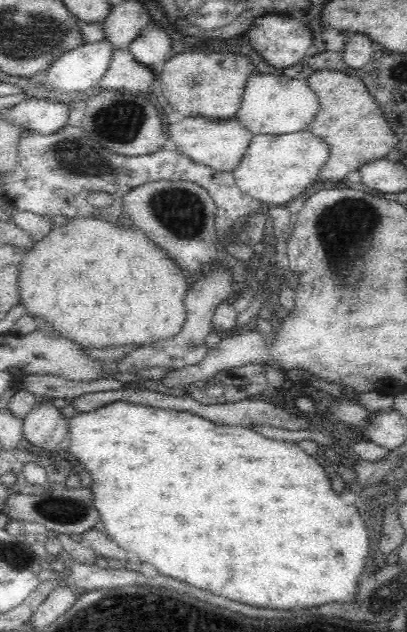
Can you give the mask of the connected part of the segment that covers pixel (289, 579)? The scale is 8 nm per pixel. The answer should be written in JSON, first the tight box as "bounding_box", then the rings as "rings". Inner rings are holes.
{"bounding_box":[67,401,369,608],"rings":[[[115,401],[105,406],[96,408],[94,411],[78,412],[71,418],[69,418],[69,433],[67,436],[68,454],[67,457],[74,461],[74,464],[83,464],[85,470],[89,470],[91,476],[93,476],[93,482],[91,482],[91,490],[95,494],[95,500],[93,500],[93,507],[97,508],[97,512],[101,515],[101,521],[105,526],[104,533],[113,539],[113,542],[117,543],[119,547],[127,550],[133,550],[141,562],[149,562],[153,564],[161,574],[165,576],[171,576],[171,578],[177,578],[181,582],[187,582],[191,586],[197,586],[201,590],[209,590],[213,594],[219,594],[219,596],[225,596],[229,600],[243,600],[247,604],[253,604],[253,606],[261,606],[261,608],[295,608],[295,606],[321,606],[321,604],[327,604],[327,602],[352,602],[357,596],[357,584],[359,584],[361,574],[365,569],[365,558],[369,550],[369,537],[367,533],[367,527],[365,526],[364,520],[361,518],[360,512],[357,507],[348,501],[342,494],[337,494],[331,487],[331,481],[327,477],[327,473],[319,463],[317,455],[310,455],[305,453],[297,443],[291,441],[278,441],[263,437],[261,434],[257,434],[257,431],[249,429],[241,425],[225,425],[225,424],[213,424],[213,422],[193,414],[192,412],[176,411],[171,409],[153,408],[143,406],[141,404],[133,404],[125,401]]]}

